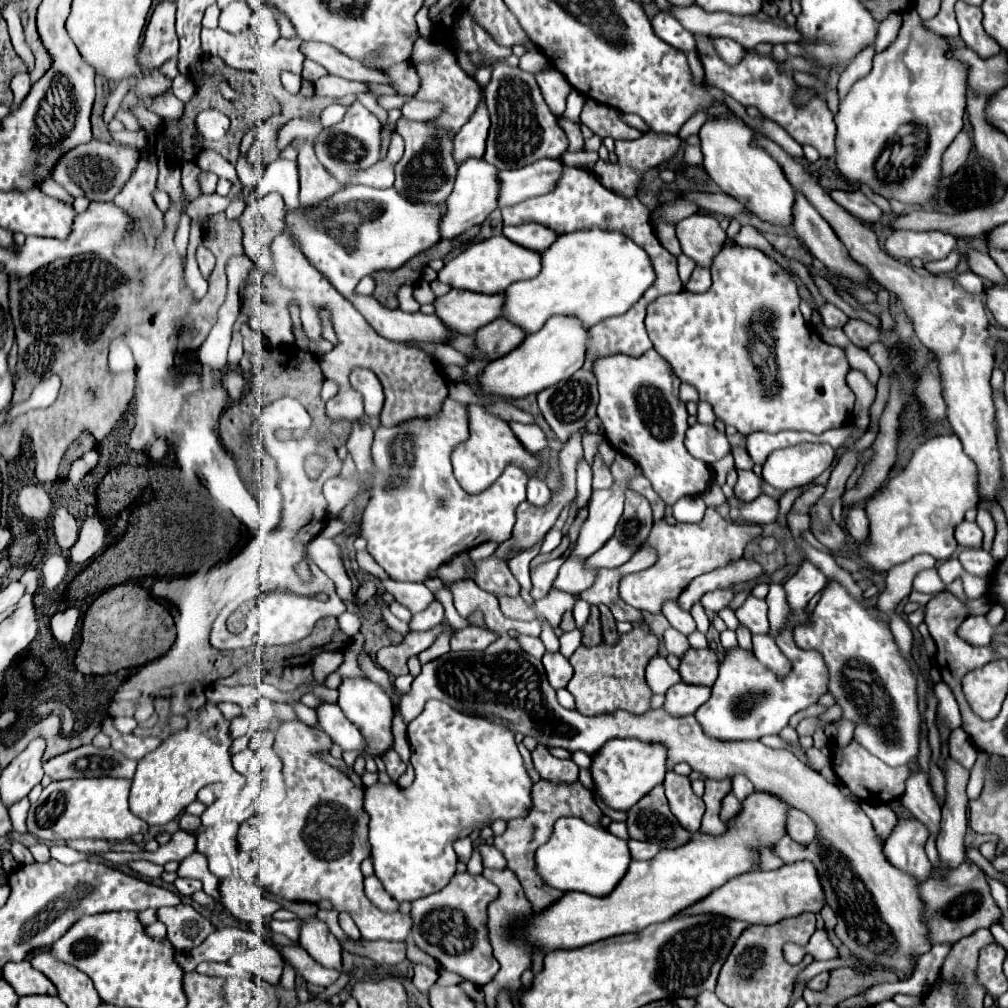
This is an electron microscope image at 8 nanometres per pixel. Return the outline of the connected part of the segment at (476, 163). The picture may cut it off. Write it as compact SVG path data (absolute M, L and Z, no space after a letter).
M470 158L458 168L458 182L454 184L452 196L446 200L446 212L440 218L440 236L442 238L456 238L458 234L466 232L468 228L482 224L486 216L496 208L496 198L498 198L498 170L488 164L486 160L476 160Z

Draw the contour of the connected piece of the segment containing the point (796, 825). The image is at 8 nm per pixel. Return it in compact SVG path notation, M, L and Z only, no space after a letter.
M788 808L788 812L786 812L786 834L796 842L810 844L810 840L816 836L816 826L804 812Z

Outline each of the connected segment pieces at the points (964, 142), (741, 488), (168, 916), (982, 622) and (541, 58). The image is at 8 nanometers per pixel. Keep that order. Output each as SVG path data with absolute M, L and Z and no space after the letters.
M960 132L954 142L948 146L948 150L942 156L942 178L952 176L968 158L968 152L972 148L972 140L968 132Z
M738 470L738 484L734 488L736 496L744 502L752 502L756 496L762 494L760 490L760 478L752 470Z
M190 904L160 908L158 918L166 924L168 940L176 950L196 948L214 932L214 924Z
M968 616L960 628L956 630L956 634L972 644L972 646L988 646L990 644L990 638L994 632L1000 632L1000 634L1006 634L1006 630L1002 626L998 628L992 628L988 622L986 622L986 616Z
M534 48L532 52L526 52L522 58L520 58L520 68L524 68L524 70L528 70L528 72L540 72L540 68L546 68L546 64L548 64L548 58L538 50L538 48Z

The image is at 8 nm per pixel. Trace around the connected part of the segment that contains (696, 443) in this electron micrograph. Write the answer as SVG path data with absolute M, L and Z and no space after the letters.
M696 422L686 432L686 448L694 458L714 464L730 452L730 442L726 434L718 432L714 426Z

